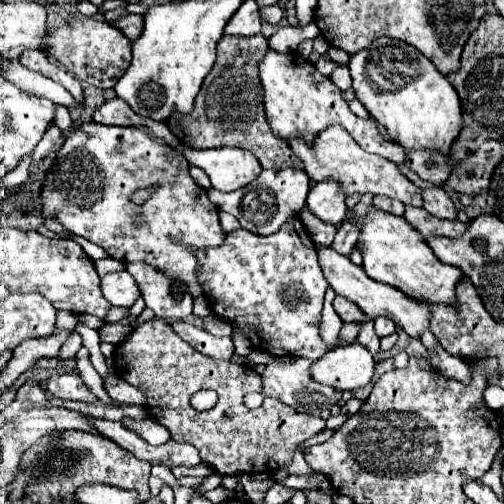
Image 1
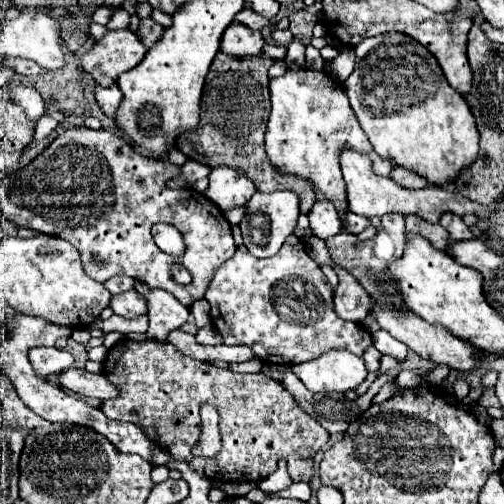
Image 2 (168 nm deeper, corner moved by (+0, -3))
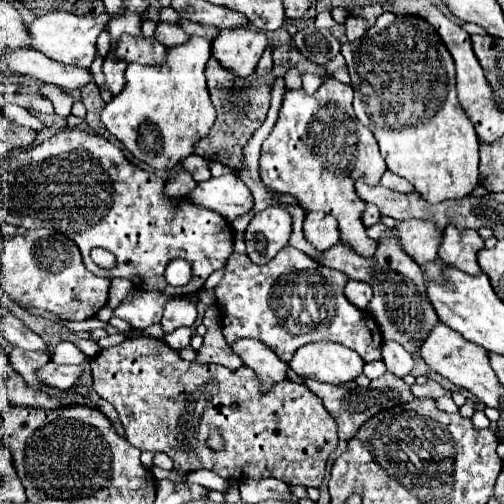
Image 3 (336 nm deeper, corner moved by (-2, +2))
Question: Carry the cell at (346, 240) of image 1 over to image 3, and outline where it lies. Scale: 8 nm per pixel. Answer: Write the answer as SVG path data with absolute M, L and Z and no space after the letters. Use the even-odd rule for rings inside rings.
M367 204L367 208L365 208L365 212L363 212L363 226L373 226L375 222L379 222L379 218L381 218L381 214L379 214L379 210L377 210L377 206L373 206L373 204Z

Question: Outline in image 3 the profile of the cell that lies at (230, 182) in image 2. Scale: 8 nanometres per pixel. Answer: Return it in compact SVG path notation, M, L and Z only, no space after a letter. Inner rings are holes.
M223 174L199 182L189 194L189 200L209 210L217 210L229 222L253 208L253 194L237 174Z

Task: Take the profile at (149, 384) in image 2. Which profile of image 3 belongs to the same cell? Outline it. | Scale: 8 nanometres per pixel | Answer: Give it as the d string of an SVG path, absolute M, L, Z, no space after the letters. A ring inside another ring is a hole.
M137 336L137 338L125 338L119 346L113 348L105 348L101 350L95 358L91 358L91 374L93 374L93 390L107 402L113 404L113 408L119 414L119 420L125 428L125 438L137 446L139 450L157 450L157 452L165 452L173 462L175 462L175 470L179 472L195 472L195 470L213 470L215 474L219 474L221 478L227 480L245 480L245 478L279 478L287 484L301 484L301 486L313 486L319 488L319 484L323 482L325 476L325 464L327 458L331 454L331 450L337 446L339 438L337 438L337 424L331 418L331 414L323 408L321 400L305 386L305 384L297 384L291 380L283 380L277 382L275 386L271 386L267 392L261 392L261 378L247 366L241 366L237 370L229 370L225 366L219 364L197 364L197 362L185 362L177 350L165 346L163 340L159 338L147 338L147 336ZM211 428L221 428L223 432L223 440L225 440L225 448L221 452L211 452L205 446L207 440L207 432Z

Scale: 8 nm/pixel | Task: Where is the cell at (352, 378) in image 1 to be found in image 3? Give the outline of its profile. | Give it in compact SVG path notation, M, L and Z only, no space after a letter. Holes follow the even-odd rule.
M315 342L301 346L289 366L303 378L325 384L345 384L363 372L363 358L347 346L333 342Z

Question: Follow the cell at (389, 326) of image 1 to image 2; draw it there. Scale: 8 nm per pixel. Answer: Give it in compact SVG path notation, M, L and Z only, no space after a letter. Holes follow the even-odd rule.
M377 331L377 333L373 333L373 345L383 353L383 355L389 355L389 357L393 357L393 359L397 359L399 363L403 363L405 361L405 357L407 357L407 345L403 345L401 341L397 341L397 339L393 339L387 331Z

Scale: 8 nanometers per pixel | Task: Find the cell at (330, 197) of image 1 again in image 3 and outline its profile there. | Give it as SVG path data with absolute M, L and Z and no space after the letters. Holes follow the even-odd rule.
M309 212L303 224L305 238L319 250L329 250L333 244L339 242L339 228L337 220L325 212Z

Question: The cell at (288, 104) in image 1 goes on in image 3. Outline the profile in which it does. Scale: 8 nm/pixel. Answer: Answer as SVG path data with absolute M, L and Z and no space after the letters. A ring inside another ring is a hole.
M333 76L327 78L315 94L307 94L303 88L287 90L279 120L263 142L259 170L271 190L293 194L305 212L321 210L337 218L341 242L353 246L363 256L371 256L377 246L361 224L365 204L357 198L353 182L365 174L369 184L379 184L387 166L377 148L377 140L367 126L357 120L351 102L353 88Z

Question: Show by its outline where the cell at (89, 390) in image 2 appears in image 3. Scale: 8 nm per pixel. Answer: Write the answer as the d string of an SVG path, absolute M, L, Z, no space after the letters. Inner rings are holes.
M47 362L41 368L41 382L49 382L49 386L57 386L61 390L73 388L75 382L81 378L81 366L59 366L55 362Z

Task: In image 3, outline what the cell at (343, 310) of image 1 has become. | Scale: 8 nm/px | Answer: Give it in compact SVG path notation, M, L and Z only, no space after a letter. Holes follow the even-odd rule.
M349 280L347 286L345 286L345 296L351 304L355 304L359 310L365 310L373 292L371 292L371 286L365 284L365 282L357 282L357 280Z

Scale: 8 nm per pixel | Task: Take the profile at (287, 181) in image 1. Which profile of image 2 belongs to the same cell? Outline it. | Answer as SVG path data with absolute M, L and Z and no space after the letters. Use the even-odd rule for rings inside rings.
M275 191L275 193L255 193L253 199L245 205L247 215L239 223L245 239L245 247L253 257L271 257L275 255L283 241L293 233L299 217L299 197L293 191Z

